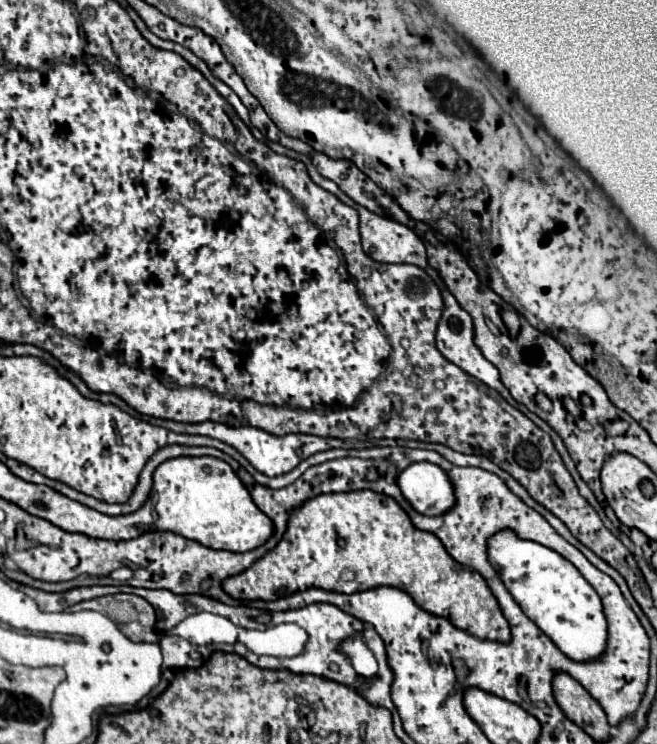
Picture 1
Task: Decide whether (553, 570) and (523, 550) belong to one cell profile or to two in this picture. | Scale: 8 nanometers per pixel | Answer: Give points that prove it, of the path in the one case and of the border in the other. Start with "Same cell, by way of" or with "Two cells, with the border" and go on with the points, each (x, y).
Same cell, by way of (540, 576), (534, 561)

